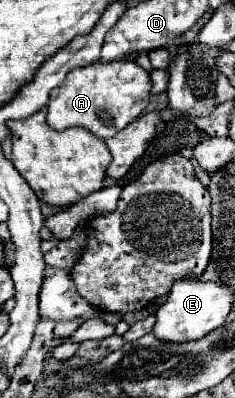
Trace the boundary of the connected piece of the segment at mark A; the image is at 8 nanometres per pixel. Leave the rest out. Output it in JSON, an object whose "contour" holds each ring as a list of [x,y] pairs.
{"contour":[[[115,60],[107,64],[95,62],[89,66],[81,66],[71,70],[65,82],[51,92],[47,106],[47,124],[51,124],[51,128],[57,132],[81,126],[95,138],[107,140],[143,114],[149,102],[149,94],[149,74],[135,62]]]}

